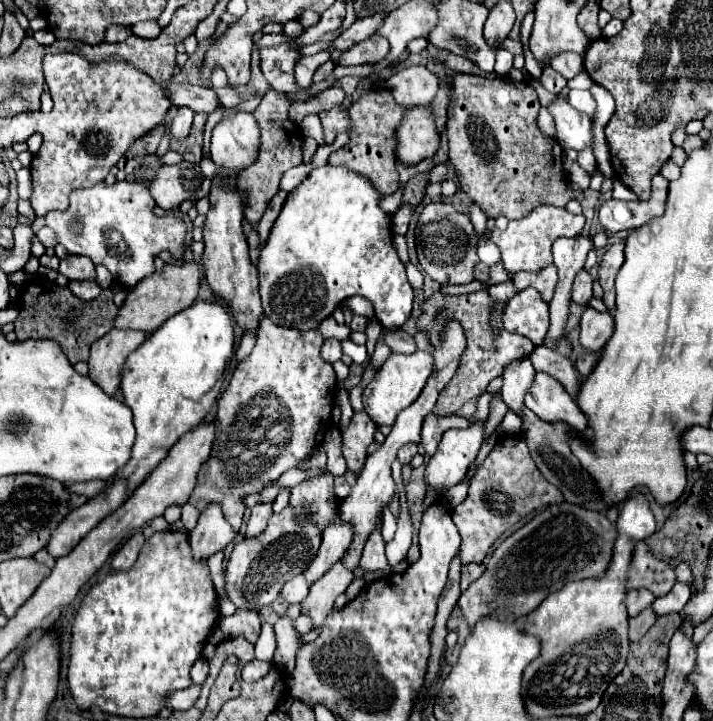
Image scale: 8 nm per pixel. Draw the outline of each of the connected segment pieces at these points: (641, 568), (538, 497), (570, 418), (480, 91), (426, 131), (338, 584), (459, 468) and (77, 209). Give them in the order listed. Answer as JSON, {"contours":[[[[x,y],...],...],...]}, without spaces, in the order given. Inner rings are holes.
{"contours":[[[[637,543],[637,551],[633,551],[633,567],[629,569],[629,591],[645,587],[661,597],[671,591],[675,581],[675,567],[669,561],[657,559],[647,543]]],[[[513,435],[499,439],[489,457],[479,465],[469,485],[467,497],[451,511],[453,523],[457,525],[461,535],[461,565],[483,563],[489,547],[501,533],[511,529],[527,513],[561,501],[563,495],[559,495],[557,487],[553,487],[535,467],[525,437]]],[[[537,373],[537,383],[533,385],[533,395],[525,399],[525,405],[547,423],[563,421],[575,431],[587,429],[587,417],[579,409],[579,405],[571,399],[571,395],[563,389],[563,385],[551,375]]],[[[455,73],[453,81],[451,81],[451,103],[449,103],[449,119],[447,119],[447,137],[449,137],[449,161],[453,163],[457,177],[459,177],[459,185],[461,189],[487,213],[487,217],[499,217],[505,215],[507,219],[519,219],[525,217],[527,213],[533,211],[533,207],[541,205],[541,203],[549,203],[549,205],[557,205],[563,207],[569,199],[573,199],[571,187],[567,183],[565,171],[563,171],[563,149],[559,147],[559,143],[553,137],[547,137],[539,131],[537,127],[537,115],[539,115],[541,104],[537,93],[533,91],[533,87],[525,82],[518,82],[508,77],[499,77],[496,79],[483,79],[479,75],[471,75],[471,73]],[[519,197],[525,197],[525,203],[519,203]]],[[[417,105],[405,115],[405,123],[397,127],[397,157],[403,165],[415,165],[425,157],[433,157],[439,149],[439,135],[431,105]]],[[[343,561],[335,563],[317,583],[311,585],[307,599],[301,603],[303,613],[311,615],[313,627],[319,627],[323,619],[331,613],[335,599],[345,593],[347,585],[353,581],[353,571],[345,567]]],[[[485,421],[469,423],[465,429],[449,429],[443,433],[443,439],[429,459],[427,465],[427,483],[431,487],[453,487],[457,485],[469,465],[475,461],[481,443],[485,439]]],[[[115,181],[113,185],[97,183],[89,189],[75,189],[69,195],[69,209],[65,213],[51,211],[45,215],[45,225],[51,227],[57,235],[57,241],[71,253],[71,255],[85,255],[95,265],[105,265],[115,283],[121,287],[133,289],[143,277],[155,271],[153,255],[163,249],[173,253],[183,251],[183,237],[185,237],[185,223],[177,217],[155,217],[153,215],[155,201],[145,187],[131,181]],[[71,217],[79,217],[83,221],[83,233],[71,235],[67,231],[67,223]]]]}

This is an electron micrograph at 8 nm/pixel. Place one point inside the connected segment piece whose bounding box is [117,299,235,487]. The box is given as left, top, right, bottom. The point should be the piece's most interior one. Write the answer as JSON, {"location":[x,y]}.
{"location":[171,382]}

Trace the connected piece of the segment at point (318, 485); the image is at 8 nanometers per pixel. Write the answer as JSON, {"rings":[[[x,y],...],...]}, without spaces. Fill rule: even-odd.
{"rings":[[[321,473],[305,479],[297,487],[291,489],[289,505],[293,507],[309,507],[313,521],[325,529],[331,523],[339,503],[333,491],[333,475]]]}

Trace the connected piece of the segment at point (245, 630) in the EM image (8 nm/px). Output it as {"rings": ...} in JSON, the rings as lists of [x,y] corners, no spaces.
{"rings":[[[237,609],[232,616],[222,617],[220,629],[226,638],[236,638],[243,635],[255,644],[261,631],[261,623],[257,612],[248,609]]]}

